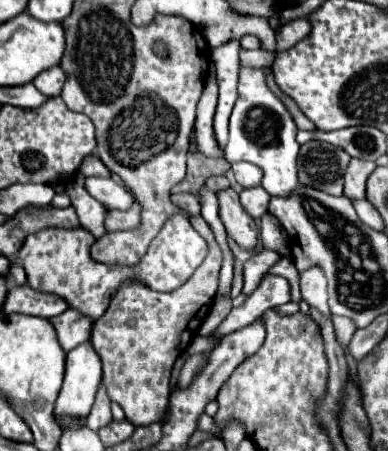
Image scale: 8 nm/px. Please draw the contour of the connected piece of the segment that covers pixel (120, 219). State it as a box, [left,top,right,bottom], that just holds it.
[105,200,141,230]

